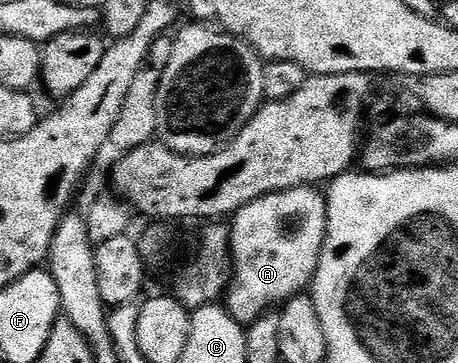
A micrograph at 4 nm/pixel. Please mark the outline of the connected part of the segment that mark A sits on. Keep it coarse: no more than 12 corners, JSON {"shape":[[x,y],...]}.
{"shape":[[314,185],[235,211],[225,305],[250,324],[310,287],[327,235]]}

